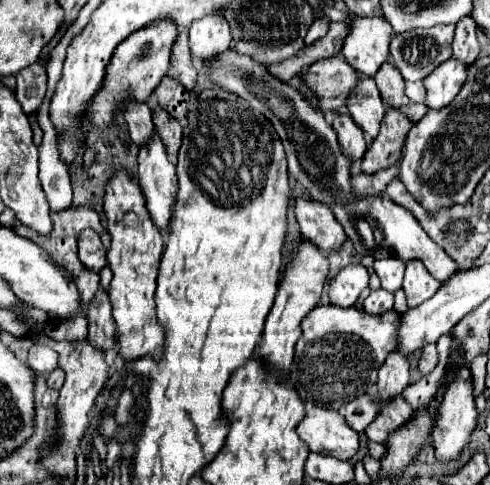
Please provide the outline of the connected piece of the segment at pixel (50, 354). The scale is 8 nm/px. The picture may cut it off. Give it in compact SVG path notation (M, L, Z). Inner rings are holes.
M30 348L28 352L28 366L45 377L58 366L58 354L48 348Z

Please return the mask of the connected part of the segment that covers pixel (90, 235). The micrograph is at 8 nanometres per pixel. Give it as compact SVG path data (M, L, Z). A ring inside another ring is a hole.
M82 230L78 236L78 256L86 268L100 272L106 264L106 248L94 230Z

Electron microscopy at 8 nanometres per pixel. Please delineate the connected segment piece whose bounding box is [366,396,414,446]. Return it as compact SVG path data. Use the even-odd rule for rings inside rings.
M398 396L398 400L392 400L390 404L382 406L382 412L378 414L378 420L374 420L374 424L370 424L370 428L366 428L366 436L372 442L380 442L380 444L388 444L388 436L396 430L400 430L404 424L408 424L414 418L414 410L410 408L410 404Z

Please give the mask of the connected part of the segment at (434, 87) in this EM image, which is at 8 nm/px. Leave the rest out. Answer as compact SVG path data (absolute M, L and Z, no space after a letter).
M454 58L446 60L446 64L442 64L442 68L436 68L424 80L426 108L440 110L440 108L448 106L460 92L464 80L466 80L466 68L462 68L462 64L458 64L458 60L454 60Z

